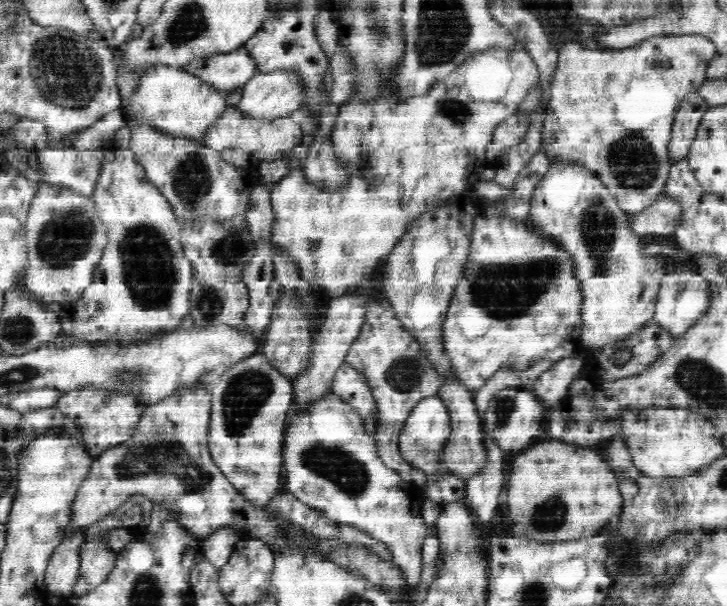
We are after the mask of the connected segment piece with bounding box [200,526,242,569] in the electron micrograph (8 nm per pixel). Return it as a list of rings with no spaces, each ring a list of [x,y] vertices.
[[[225,526],[214,535],[201,540],[201,551],[215,568],[221,569],[230,559],[236,544],[242,537],[232,529],[232,526]]]

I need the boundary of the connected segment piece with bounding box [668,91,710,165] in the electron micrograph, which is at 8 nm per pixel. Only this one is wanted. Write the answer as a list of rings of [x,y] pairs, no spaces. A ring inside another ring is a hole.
[[[688,93],[678,110],[672,125],[671,137],[668,143],[668,156],[671,164],[676,160],[687,158],[692,141],[696,138],[696,133],[702,122],[704,113],[710,105],[697,93]]]

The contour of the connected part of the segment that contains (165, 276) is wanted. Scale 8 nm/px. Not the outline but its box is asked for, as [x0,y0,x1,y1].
[62,148,193,343]

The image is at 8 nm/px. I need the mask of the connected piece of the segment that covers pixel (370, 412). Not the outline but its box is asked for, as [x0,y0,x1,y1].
[332,363,378,418]

